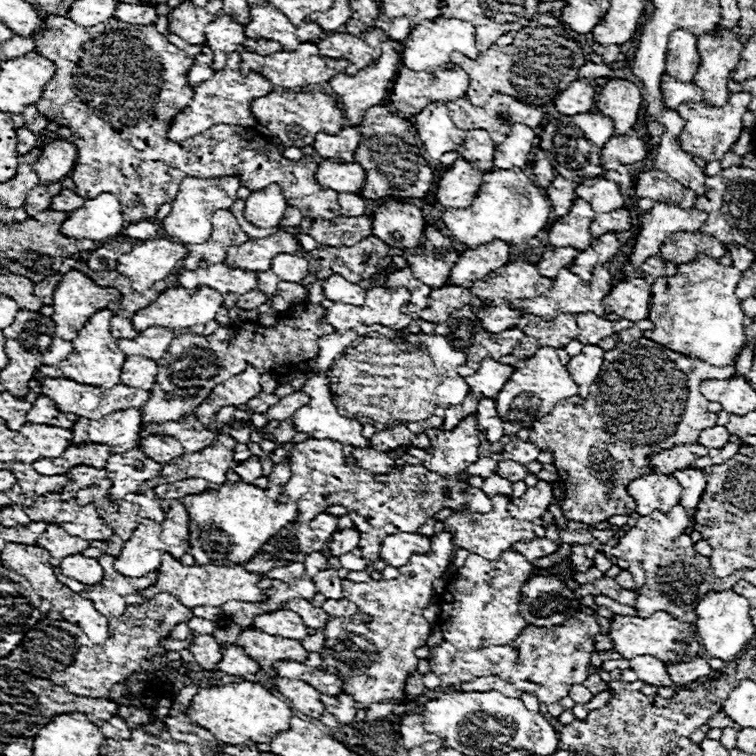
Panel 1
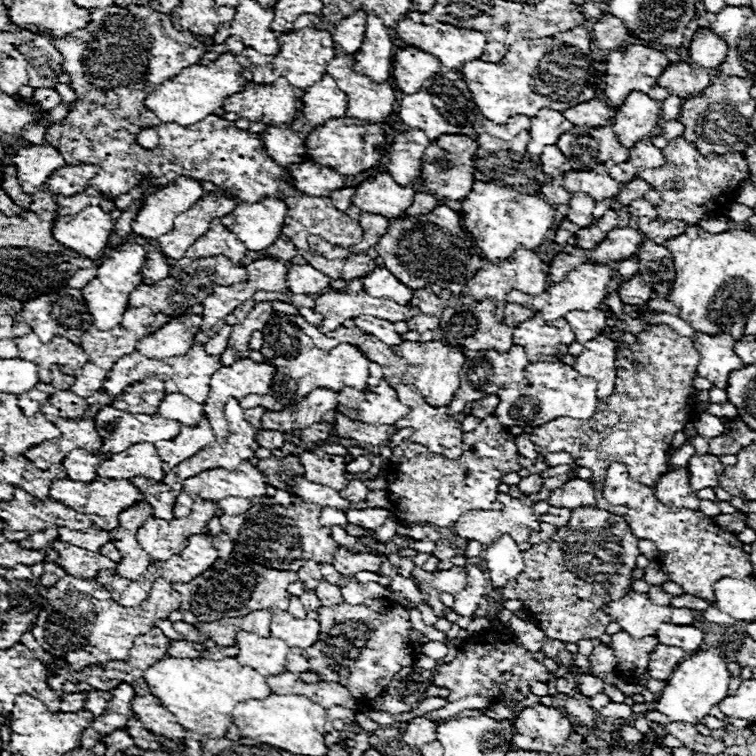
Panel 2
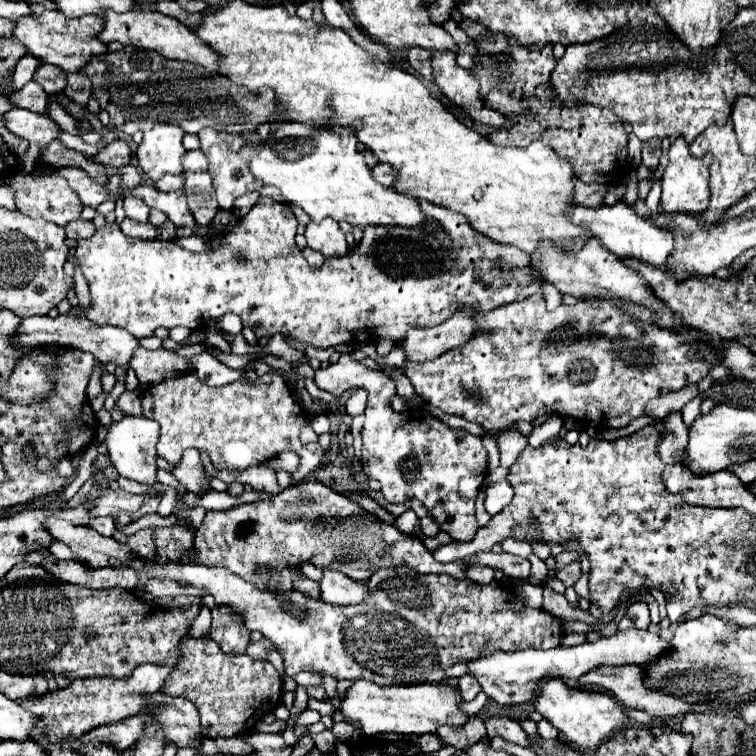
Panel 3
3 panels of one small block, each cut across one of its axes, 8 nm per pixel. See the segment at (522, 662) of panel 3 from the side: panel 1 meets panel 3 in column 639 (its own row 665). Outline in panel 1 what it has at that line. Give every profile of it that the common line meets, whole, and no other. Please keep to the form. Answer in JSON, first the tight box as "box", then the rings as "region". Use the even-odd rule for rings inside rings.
{"box":[630,656,676,688],"region":[[[638,656],[638,658],[630,660],[630,670],[634,670],[638,680],[642,680],[644,684],[670,686],[670,688],[676,686],[666,672],[666,664],[662,664],[660,660],[654,660],[650,656]]]}

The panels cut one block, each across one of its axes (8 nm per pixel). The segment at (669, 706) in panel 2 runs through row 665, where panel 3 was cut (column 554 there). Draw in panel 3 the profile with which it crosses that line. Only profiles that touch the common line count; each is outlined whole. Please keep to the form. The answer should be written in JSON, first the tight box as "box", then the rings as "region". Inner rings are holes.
{"box":[534,680,634,752],"region":[[[548,680],[540,686],[540,694],[534,702],[534,708],[552,726],[556,726],[562,732],[562,736],[568,744],[578,746],[584,752],[596,750],[602,742],[612,738],[612,734],[618,734],[620,730],[634,726],[634,720],[628,716],[628,712],[610,694],[574,690],[574,688],[568,688],[560,680]]]}

